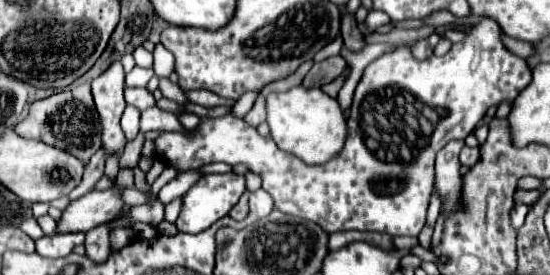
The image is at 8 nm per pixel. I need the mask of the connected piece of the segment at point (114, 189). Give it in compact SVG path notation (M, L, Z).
M112 185L106 191L90 191L84 197L72 201L58 223L58 233L68 231L90 231L98 225L114 221L124 211L122 199L124 187Z

